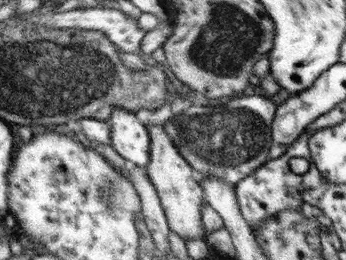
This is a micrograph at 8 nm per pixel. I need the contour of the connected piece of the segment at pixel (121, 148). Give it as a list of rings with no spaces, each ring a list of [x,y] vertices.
[[[114,109],[110,115],[110,144],[128,165],[147,167],[151,161],[148,129],[126,109]]]

